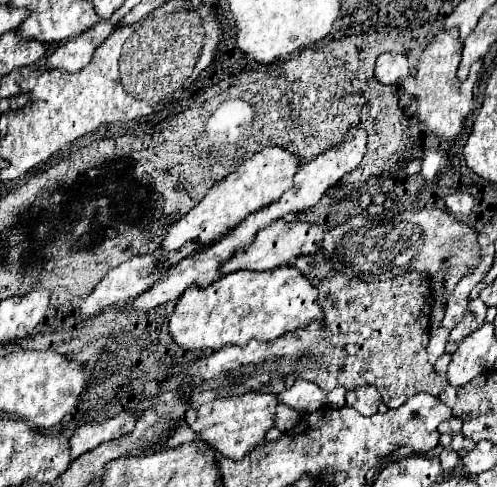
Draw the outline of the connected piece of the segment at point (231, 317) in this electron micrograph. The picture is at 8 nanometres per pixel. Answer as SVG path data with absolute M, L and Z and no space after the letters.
M285 265L273 271L233 271L205 289L187 289L179 297L169 319L169 335L183 351L217 351L225 345L245 345L253 337L257 341L277 339L287 331L307 327L311 319L323 319L323 313L317 305L317 289L313 289L313 285L295 267Z

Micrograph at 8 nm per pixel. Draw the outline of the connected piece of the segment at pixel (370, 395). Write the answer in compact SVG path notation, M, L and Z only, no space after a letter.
M373 385L357 387L353 391L347 391L347 405L369 417L377 413L377 407L381 405L381 395Z

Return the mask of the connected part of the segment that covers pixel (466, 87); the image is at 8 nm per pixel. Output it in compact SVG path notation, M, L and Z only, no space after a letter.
M457 29L441 31L421 53L421 59L407 77L407 81L403 81L405 91L413 95L417 101L415 117L427 131L431 131L439 139L457 137L465 129L465 119L473 109L473 88L478 80L481 61L473 63L469 77L465 81L457 81L455 73L459 61L461 61L461 43L457 41Z

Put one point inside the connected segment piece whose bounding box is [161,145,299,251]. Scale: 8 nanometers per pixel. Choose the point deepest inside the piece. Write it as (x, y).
(261, 180)

